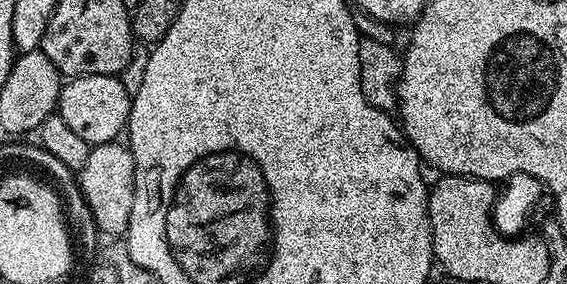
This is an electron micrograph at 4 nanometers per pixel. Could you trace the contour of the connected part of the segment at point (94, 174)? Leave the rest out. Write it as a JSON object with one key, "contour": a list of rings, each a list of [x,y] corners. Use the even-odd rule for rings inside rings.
{"contour":[[[113,141],[91,147],[85,168],[77,174],[79,186],[93,212],[95,227],[104,235],[115,234],[111,236],[126,235],[135,195],[135,161],[130,149],[119,145],[118,141]]]}

